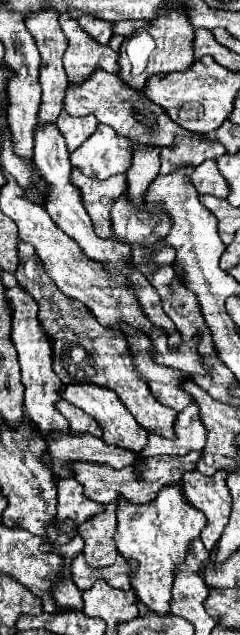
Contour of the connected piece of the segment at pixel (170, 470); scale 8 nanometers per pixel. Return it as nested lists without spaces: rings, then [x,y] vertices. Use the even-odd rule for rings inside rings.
[[[189,453],[183,457],[175,457],[175,455],[161,455],[161,457],[147,457],[143,463],[143,475],[141,479],[137,479],[133,475],[133,469],[125,467],[125,469],[113,469],[113,467],[95,467],[95,465],[85,465],[85,463],[77,463],[77,475],[75,479],[83,485],[83,493],[97,501],[97,503],[117,503],[119,499],[125,499],[133,505],[143,505],[151,499],[157,497],[157,493],[167,487],[167,485],[175,485],[177,481],[181,481],[181,475],[187,471],[193,471],[197,467],[197,461],[201,459],[201,453]]]

